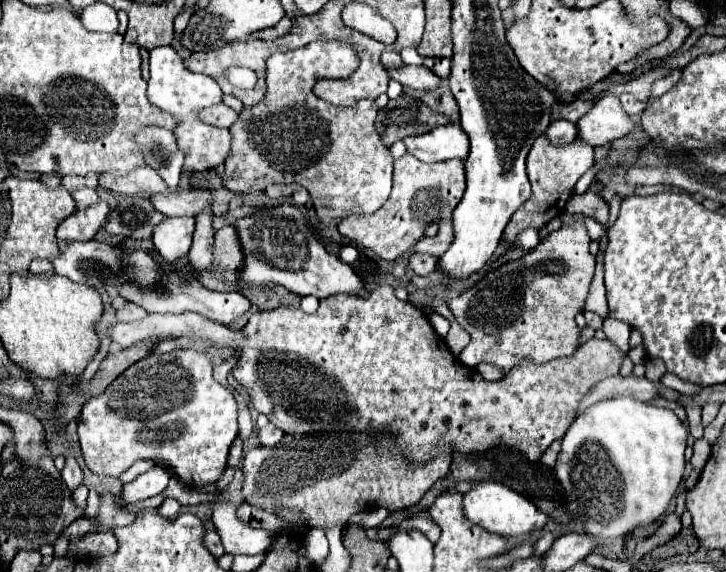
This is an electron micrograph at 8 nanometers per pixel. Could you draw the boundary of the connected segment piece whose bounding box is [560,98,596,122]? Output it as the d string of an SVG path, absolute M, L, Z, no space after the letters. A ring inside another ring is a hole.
M590 98L590 100L574 100L570 104L564 104L564 114L560 114L560 118L570 120L570 122L578 122L594 106L594 102L596 102L596 98Z

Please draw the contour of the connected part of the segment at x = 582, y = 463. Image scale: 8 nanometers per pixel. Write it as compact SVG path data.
M614 396L586 408L564 434L554 466L556 476L564 486L566 508L574 516L574 522L580 522L584 532L608 540L630 534L636 526L654 522L664 514L682 480L686 438L688 430L672 410L640 402L632 396Z

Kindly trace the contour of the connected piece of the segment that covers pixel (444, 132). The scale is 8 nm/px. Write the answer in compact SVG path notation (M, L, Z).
M458 124L438 126L436 130L424 136L406 136L402 140L408 154L416 156L422 162L442 162L452 158L468 158L468 136L460 130Z

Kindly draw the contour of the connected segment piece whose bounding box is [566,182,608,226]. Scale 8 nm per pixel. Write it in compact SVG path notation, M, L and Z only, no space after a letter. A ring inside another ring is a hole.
M596 182L588 188L586 194L572 196L566 204L566 212L580 212L588 218L594 218L602 226L608 224L608 204L602 200L600 186L596 186Z

